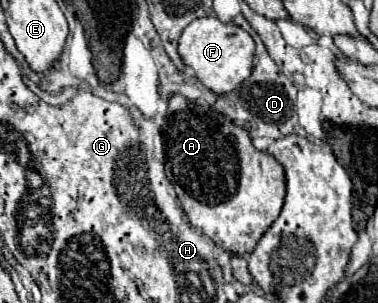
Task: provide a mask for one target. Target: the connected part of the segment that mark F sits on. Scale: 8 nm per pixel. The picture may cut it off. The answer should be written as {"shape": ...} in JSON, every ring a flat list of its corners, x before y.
{"shape":[[204,16,192,20,182,36,178,52,186,66,196,72,196,78,216,94,226,94,240,86,252,72,254,62,254,40,252,36,232,22,220,22,216,16]]}

